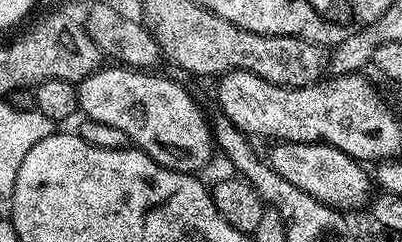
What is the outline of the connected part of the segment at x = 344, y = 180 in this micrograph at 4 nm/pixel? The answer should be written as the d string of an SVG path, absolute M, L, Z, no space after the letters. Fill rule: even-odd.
M276 142L267 160L279 176L285 177L290 184L302 192L309 193L315 200L328 204L336 210L350 211L355 207L366 208L372 198L373 179L364 164L326 143L289 143Z

